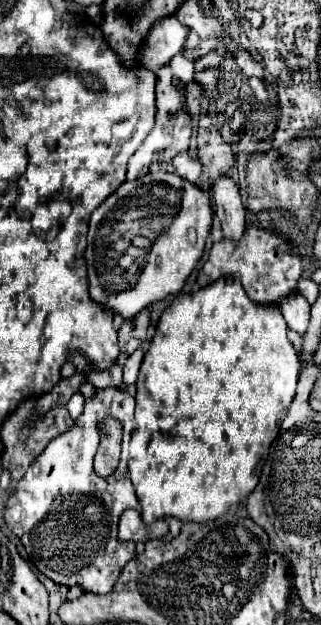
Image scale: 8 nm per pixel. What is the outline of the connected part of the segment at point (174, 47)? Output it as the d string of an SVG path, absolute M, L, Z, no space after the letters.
M167 16L155 22L151 32L147 34L143 48L139 50L141 64L147 70L157 72L165 64L169 64L169 60L175 54L183 52L187 36L189 36L189 28L183 26L175 16Z

